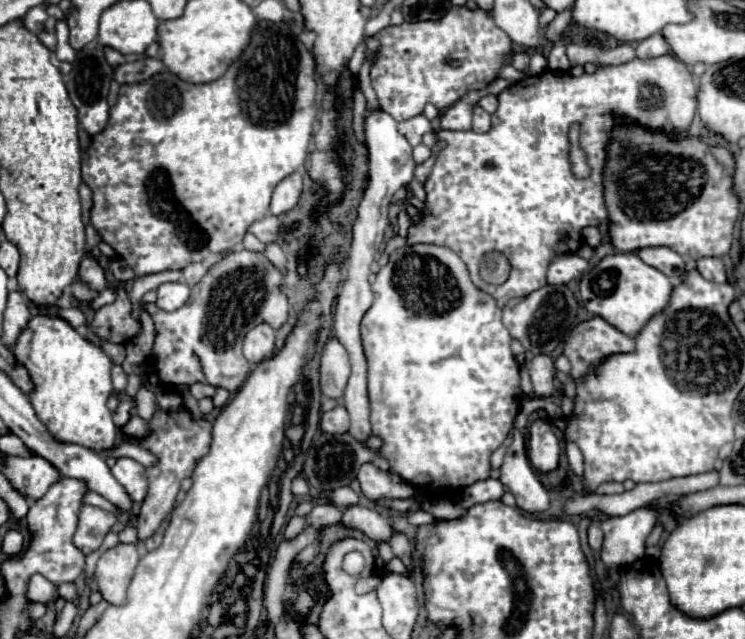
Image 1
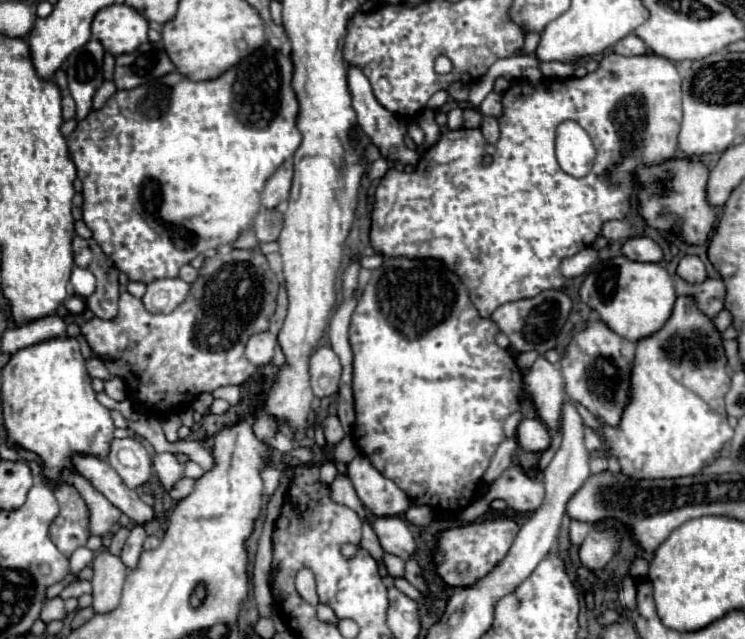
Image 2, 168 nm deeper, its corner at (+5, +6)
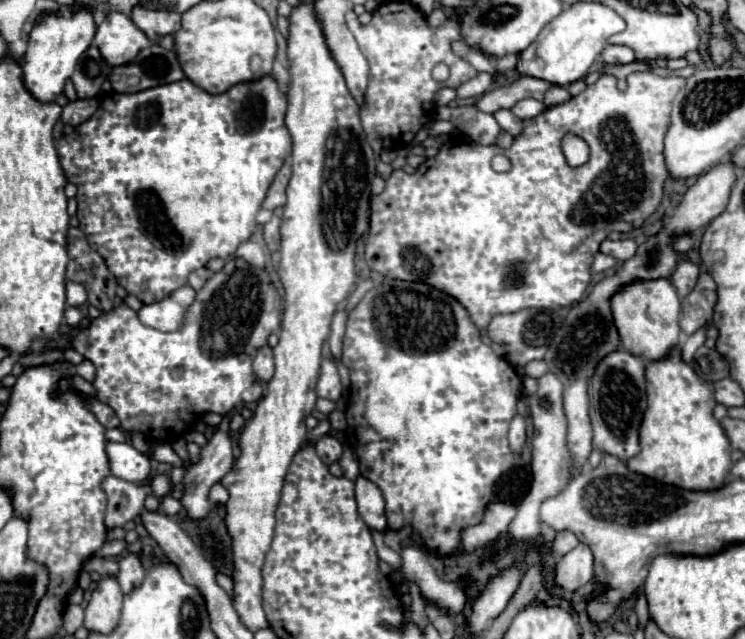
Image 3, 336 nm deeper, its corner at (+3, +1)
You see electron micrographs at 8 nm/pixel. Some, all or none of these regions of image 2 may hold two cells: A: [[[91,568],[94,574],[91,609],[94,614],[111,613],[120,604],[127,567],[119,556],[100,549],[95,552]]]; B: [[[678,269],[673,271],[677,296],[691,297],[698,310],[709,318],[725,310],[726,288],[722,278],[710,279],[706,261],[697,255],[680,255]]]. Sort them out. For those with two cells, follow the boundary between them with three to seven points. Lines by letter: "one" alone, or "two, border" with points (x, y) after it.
A: one
B: two, border (674, 276), (677, 275), (688, 283), (700, 282), (708, 277)

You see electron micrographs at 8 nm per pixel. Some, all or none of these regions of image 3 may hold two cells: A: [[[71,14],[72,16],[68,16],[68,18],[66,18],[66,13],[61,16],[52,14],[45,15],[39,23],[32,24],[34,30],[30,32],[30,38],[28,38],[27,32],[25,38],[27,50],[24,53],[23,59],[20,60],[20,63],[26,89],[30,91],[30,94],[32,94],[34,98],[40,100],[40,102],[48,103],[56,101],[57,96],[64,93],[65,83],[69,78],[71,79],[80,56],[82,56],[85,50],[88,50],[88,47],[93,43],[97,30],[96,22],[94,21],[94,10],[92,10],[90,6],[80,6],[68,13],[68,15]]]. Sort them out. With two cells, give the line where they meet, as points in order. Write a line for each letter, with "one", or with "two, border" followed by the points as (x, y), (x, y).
A: one

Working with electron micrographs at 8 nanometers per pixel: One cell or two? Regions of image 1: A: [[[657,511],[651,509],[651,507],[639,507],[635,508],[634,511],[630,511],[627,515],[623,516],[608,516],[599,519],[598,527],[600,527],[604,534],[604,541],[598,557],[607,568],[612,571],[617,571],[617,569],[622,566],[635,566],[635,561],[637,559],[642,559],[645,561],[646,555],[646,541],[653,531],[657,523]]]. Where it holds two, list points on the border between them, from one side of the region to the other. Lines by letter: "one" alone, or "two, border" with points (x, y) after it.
A: one

